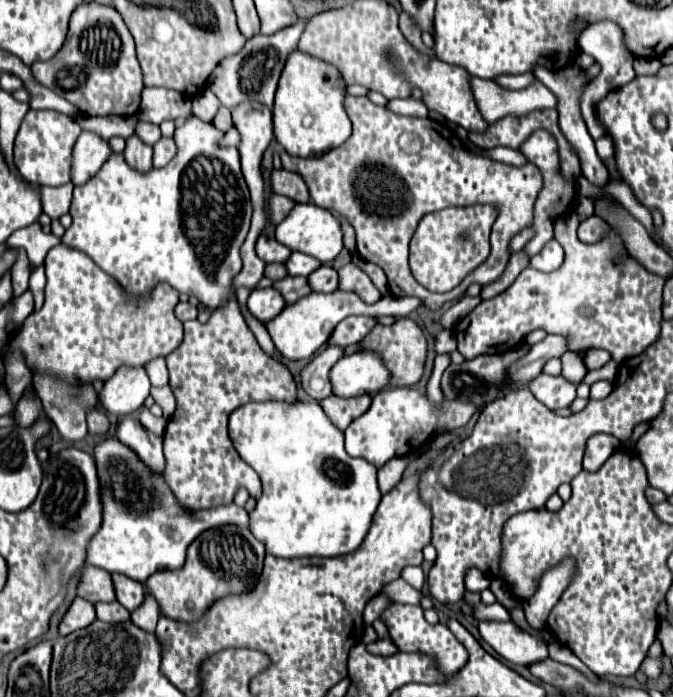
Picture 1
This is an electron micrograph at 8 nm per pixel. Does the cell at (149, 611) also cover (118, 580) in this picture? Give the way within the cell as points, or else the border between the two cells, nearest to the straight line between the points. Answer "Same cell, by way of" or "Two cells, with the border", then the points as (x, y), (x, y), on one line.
Two cells, with the border (130, 612), (140, 607), (141, 603), (146, 599), (146, 596), (144, 596), (145, 589)

